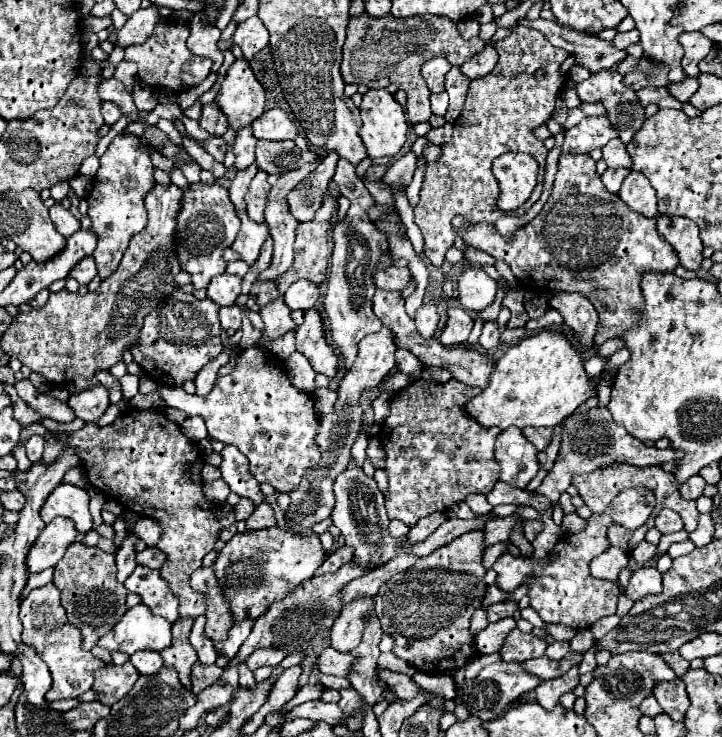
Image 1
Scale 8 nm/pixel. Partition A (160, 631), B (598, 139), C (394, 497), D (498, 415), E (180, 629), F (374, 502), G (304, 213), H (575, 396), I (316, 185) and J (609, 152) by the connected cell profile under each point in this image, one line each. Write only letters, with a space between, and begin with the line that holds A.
A
B
C
D H
E
F
G I
J

